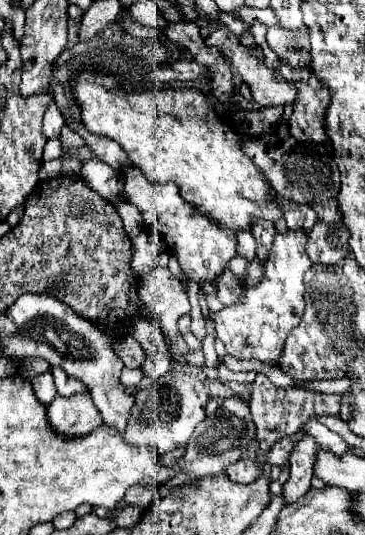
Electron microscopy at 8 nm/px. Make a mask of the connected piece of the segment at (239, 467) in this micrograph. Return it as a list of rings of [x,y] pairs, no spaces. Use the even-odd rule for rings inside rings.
[[[243,457],[243,461],[239,461],[239,463],[235,463],[235,465],[229,465],[229,467],[225,469],[225,473],[227,473],[229,479],[235,481],[235,483],[251,483],[251,481],[255,481],[255,479],[261,475],[259,467],[257,467],[255,461],[249,459],[249,457]]]

